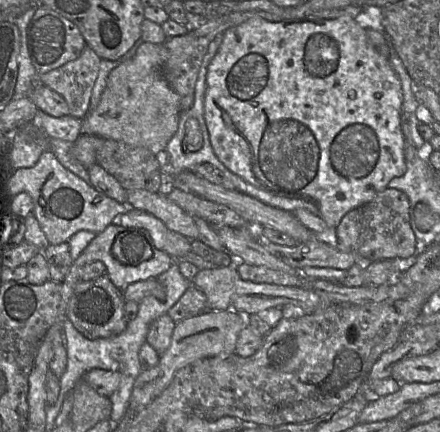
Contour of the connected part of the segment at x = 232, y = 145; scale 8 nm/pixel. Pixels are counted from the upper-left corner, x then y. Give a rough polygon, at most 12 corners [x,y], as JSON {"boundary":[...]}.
{"boundary":[[349,16],[252,18],[212,149],[334,229],[405,174],[401,82]]}

